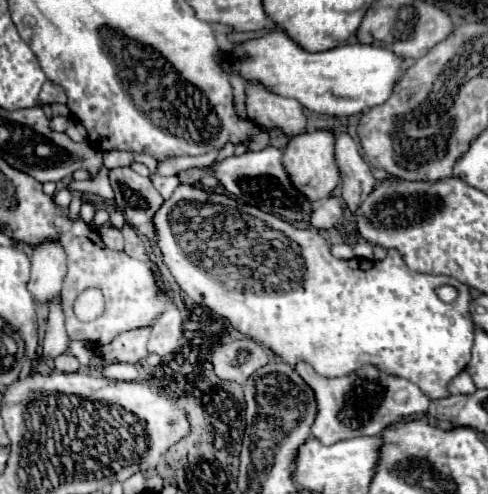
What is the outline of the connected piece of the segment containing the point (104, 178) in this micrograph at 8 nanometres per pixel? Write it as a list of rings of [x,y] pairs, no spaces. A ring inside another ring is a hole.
[[[102,169],[98,177],[94,177],[92,181],[86,179],[86,181],[70,181],[66,185],[66,189],[70,191],[84,191],[84,193],[96,193],[104,199],[112,199],[112,187],[108,183],[108,169]]]

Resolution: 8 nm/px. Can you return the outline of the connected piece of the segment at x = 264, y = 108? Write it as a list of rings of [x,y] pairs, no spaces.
[[[246,85],[248,119],[264,129],[280,129],[284,135],[306,133],[306,115],[296,99],[266,91],[262,85]]]

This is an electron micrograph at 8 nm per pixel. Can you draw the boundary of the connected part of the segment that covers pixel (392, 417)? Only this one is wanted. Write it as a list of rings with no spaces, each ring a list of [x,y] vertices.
[[[298,363],[296,371],[314,389],[314,395],[316,395],[318,413],[312,423],[312,435],[328,445],[342,439],[378,435],[384,427],[400,419],[426,413],[432,401],[414,383],[398,375],[384,373],[382,369],[374,365],[368,365],[368,367],[364,365],[358,371],[344,377],[336,377],[336,379],[318,375],[308,363]]]

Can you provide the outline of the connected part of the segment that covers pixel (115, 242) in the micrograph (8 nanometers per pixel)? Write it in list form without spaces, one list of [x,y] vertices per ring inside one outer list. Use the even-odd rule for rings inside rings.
[[[106,225],[100,227],[98,233],[100,233],[100,237],[102,237],[102,241],[104,241],[104,245],[108,249],[116,249],[116,251],[124,249],[124,237],[122,237],[122,233],[118,229],[114,229],[112,225],[110,227],[106,227]]]

